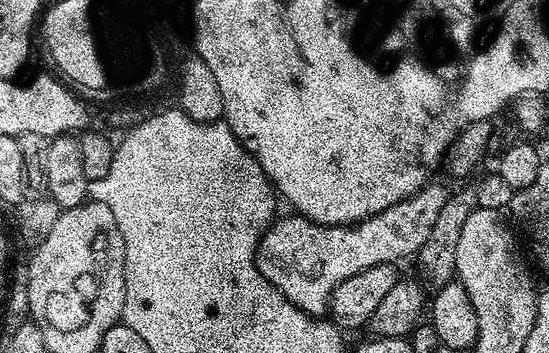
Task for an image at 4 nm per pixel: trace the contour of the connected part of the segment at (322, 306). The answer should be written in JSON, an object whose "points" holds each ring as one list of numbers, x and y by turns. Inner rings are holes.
{"points":[[427,183,408,200,388,207,368,221,359,221,357,225,321,225,301,215,289,215,283,221,282,218,275,220,258,244,258,270,268,283,277,285,292,304,310,317,321,318,329,310,334,289,340,287,344,279,352,279,352,275,360,275,360,271,368,271,368,267,402,263,405,257,413,258,422,250,424,243,428,243,428,235,432,235,432,227,436,227,436,218,440,216,448,196,448,189,434,184]]}

